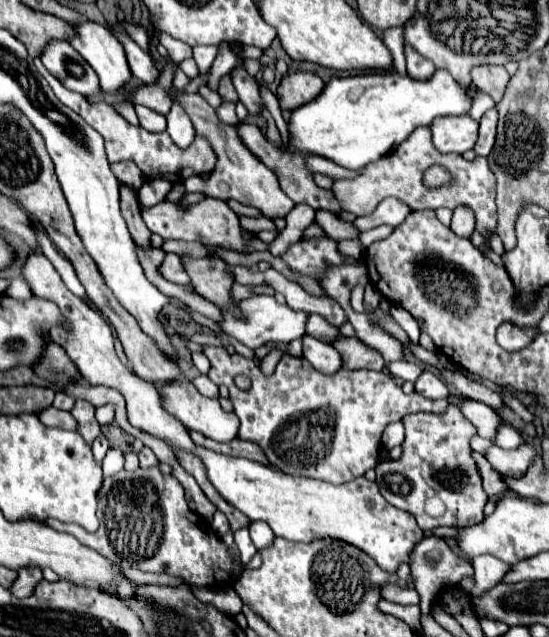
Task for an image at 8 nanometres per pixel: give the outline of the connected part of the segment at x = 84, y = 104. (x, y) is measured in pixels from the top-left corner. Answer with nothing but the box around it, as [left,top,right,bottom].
[35,59,217,183]

